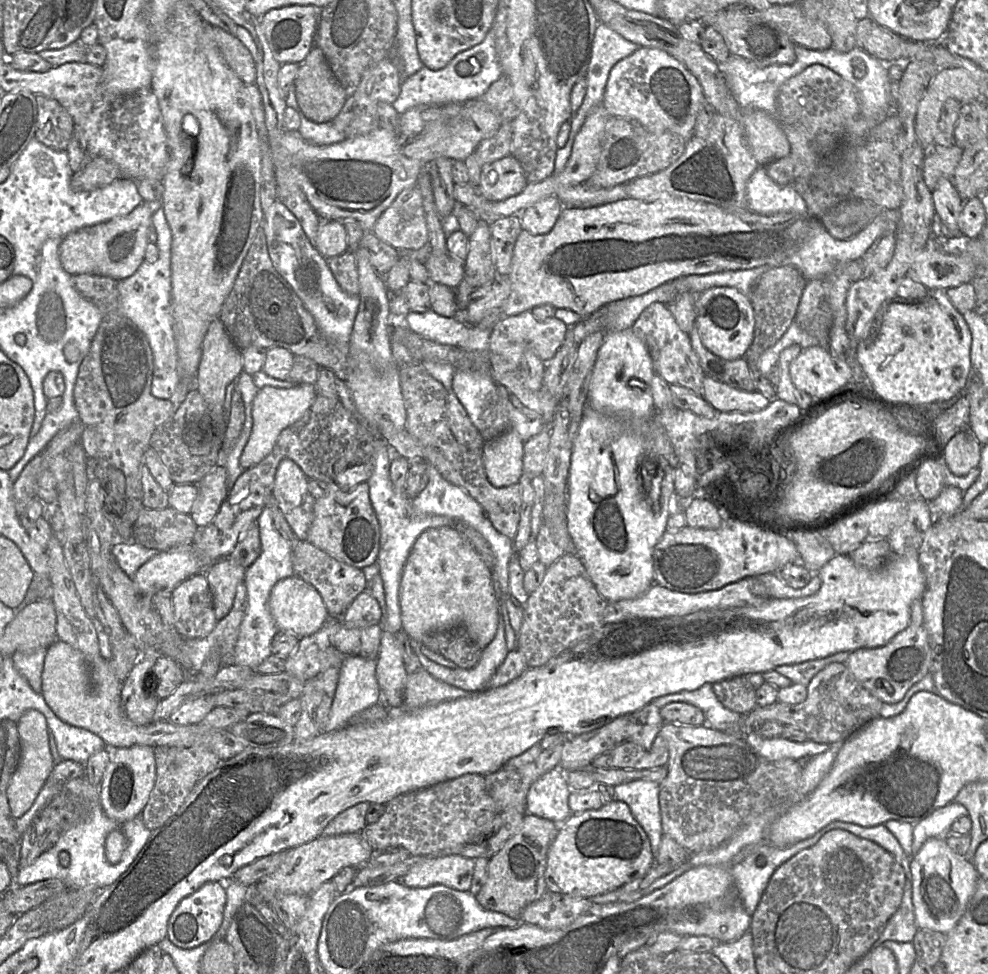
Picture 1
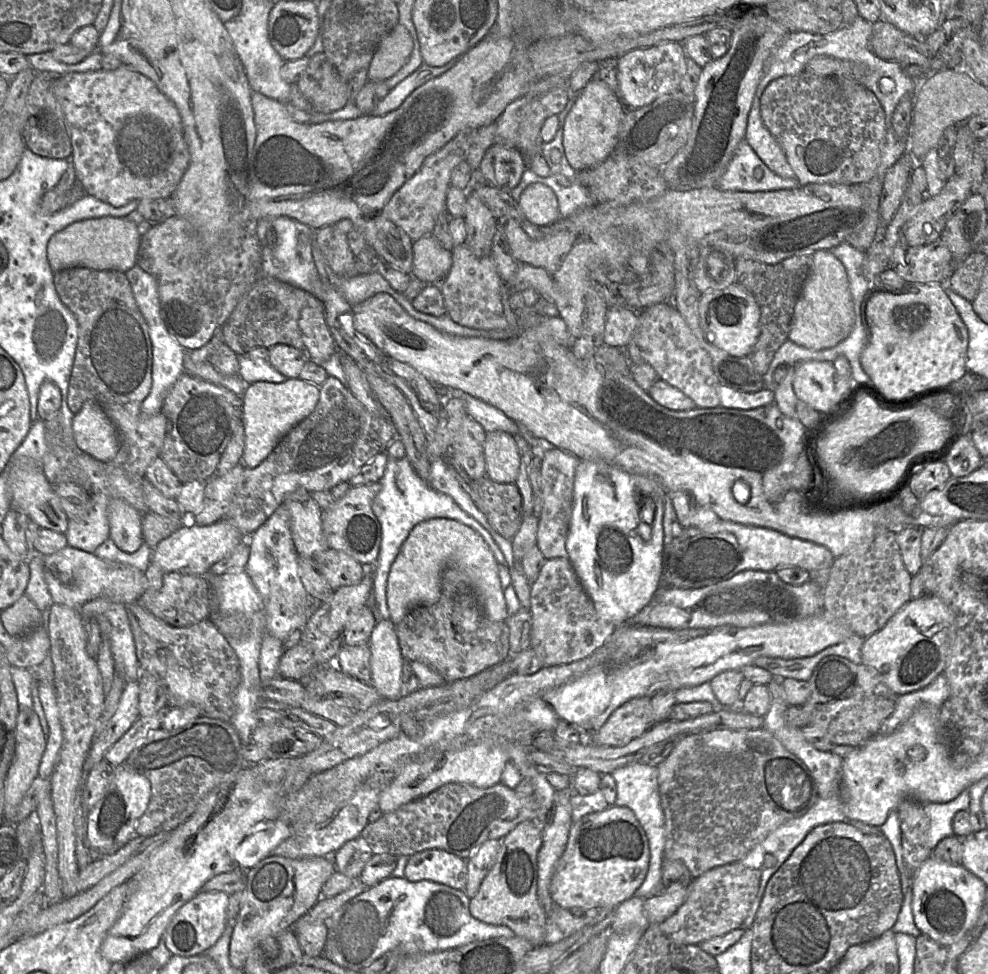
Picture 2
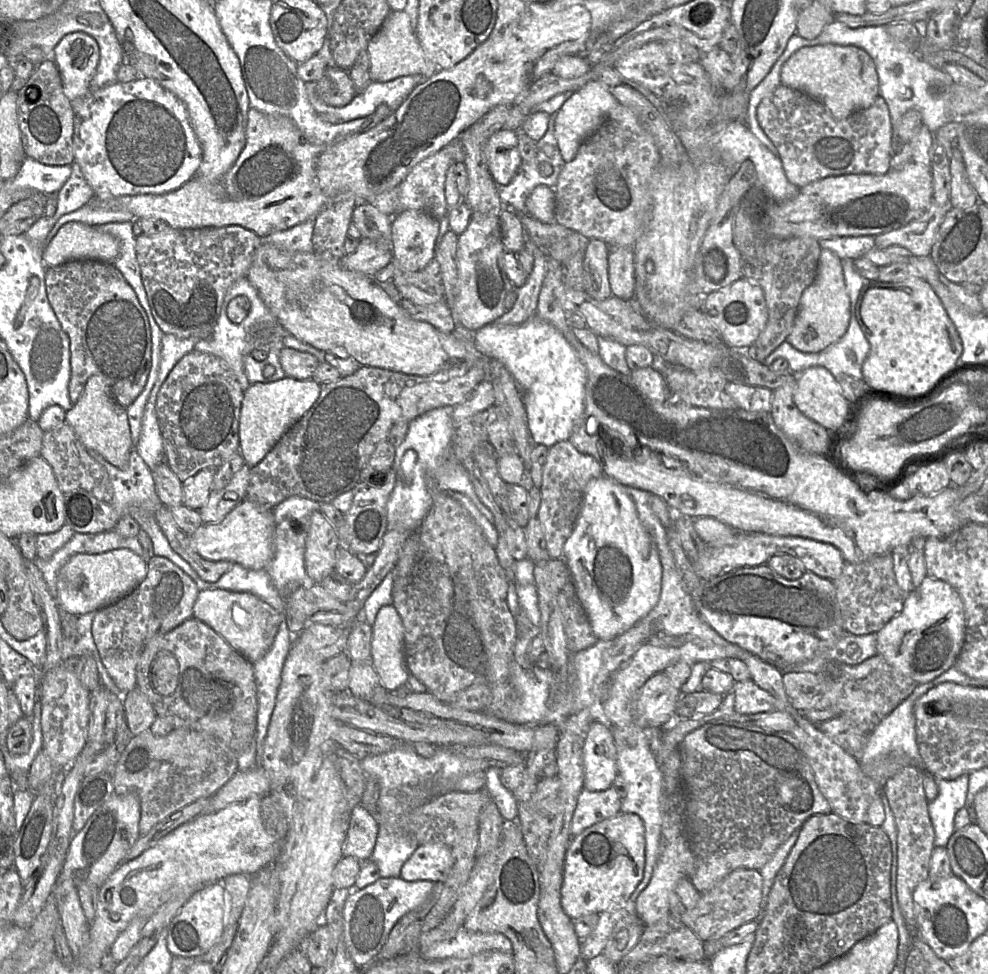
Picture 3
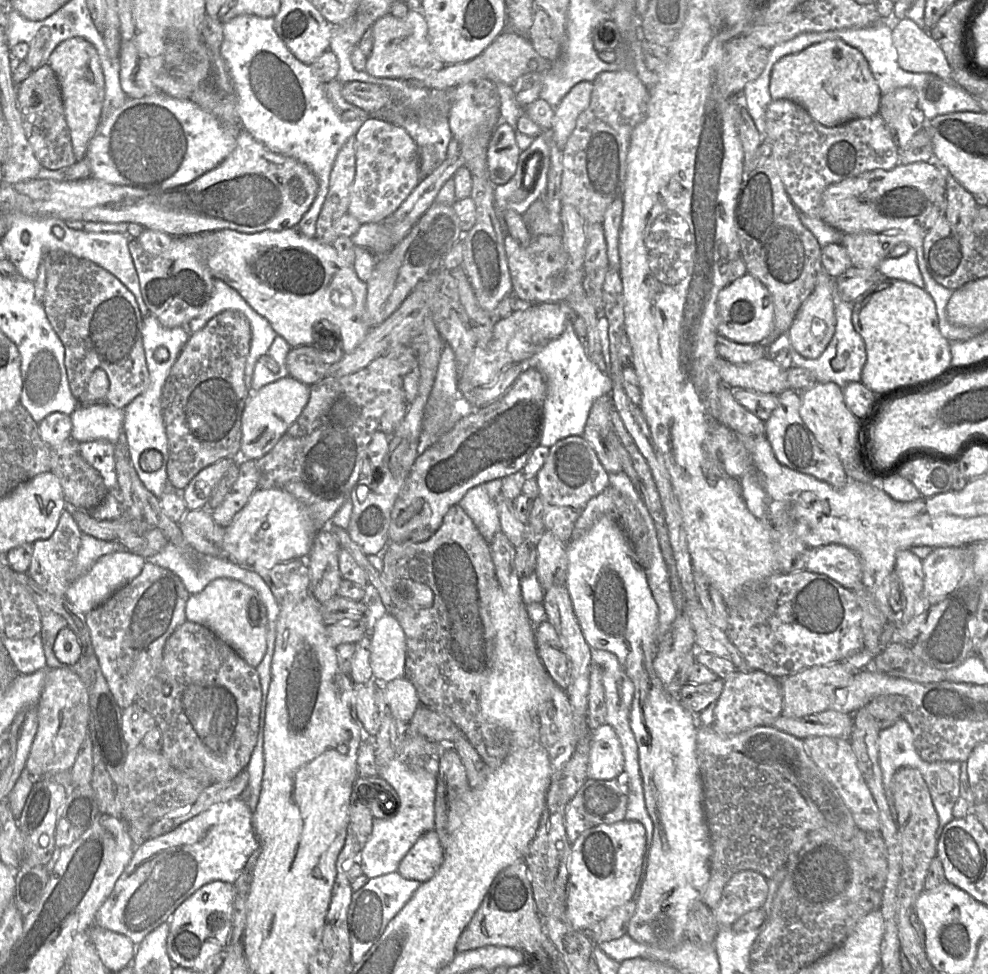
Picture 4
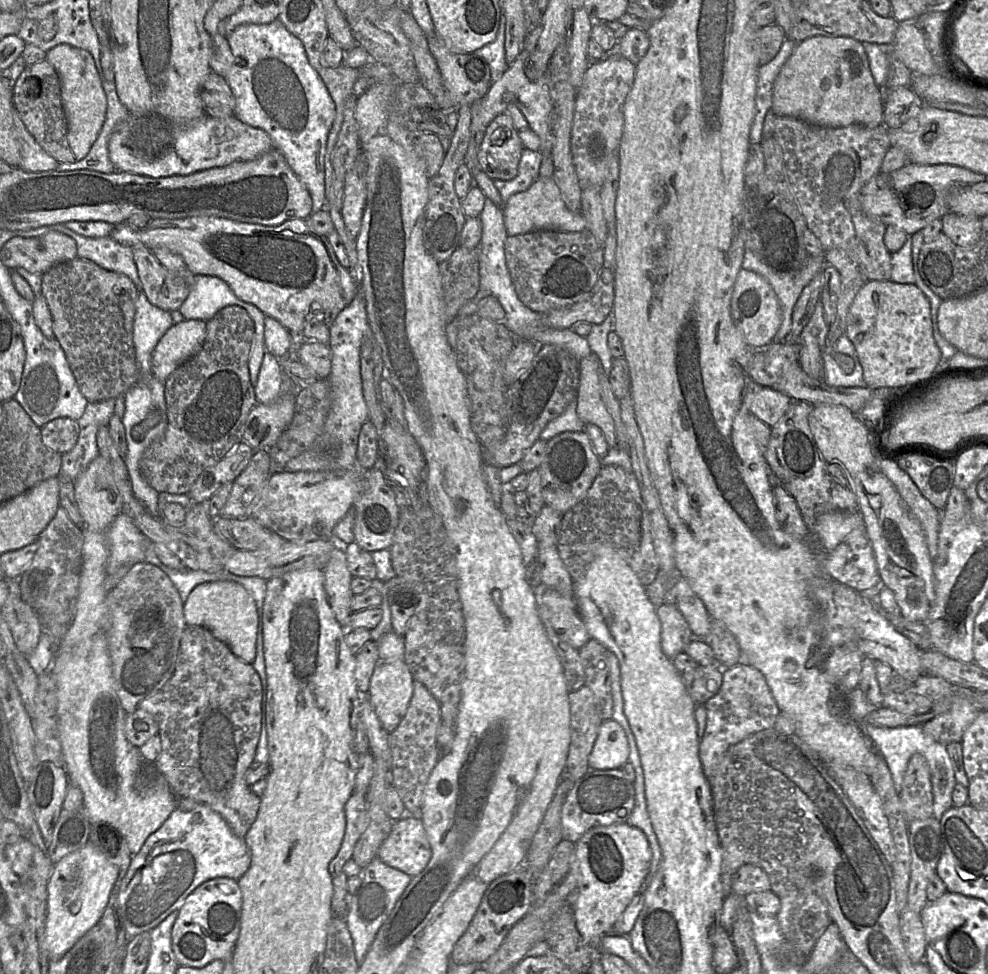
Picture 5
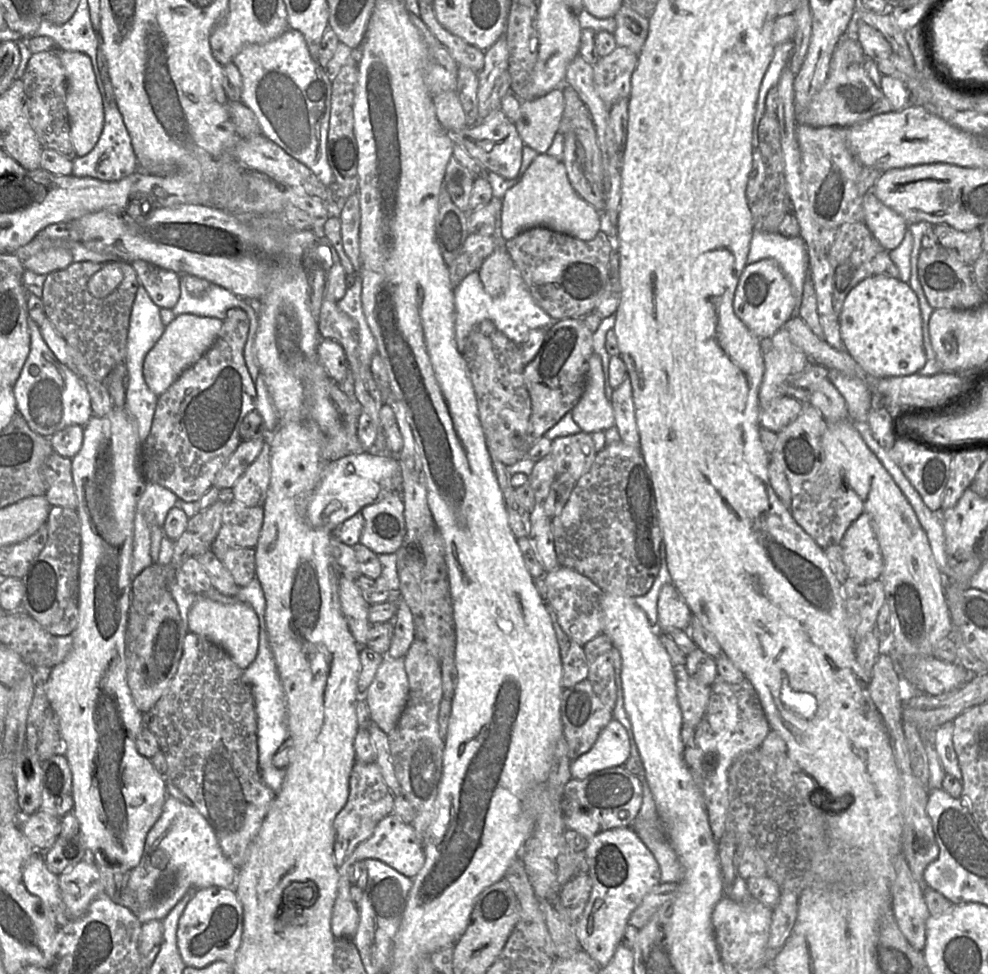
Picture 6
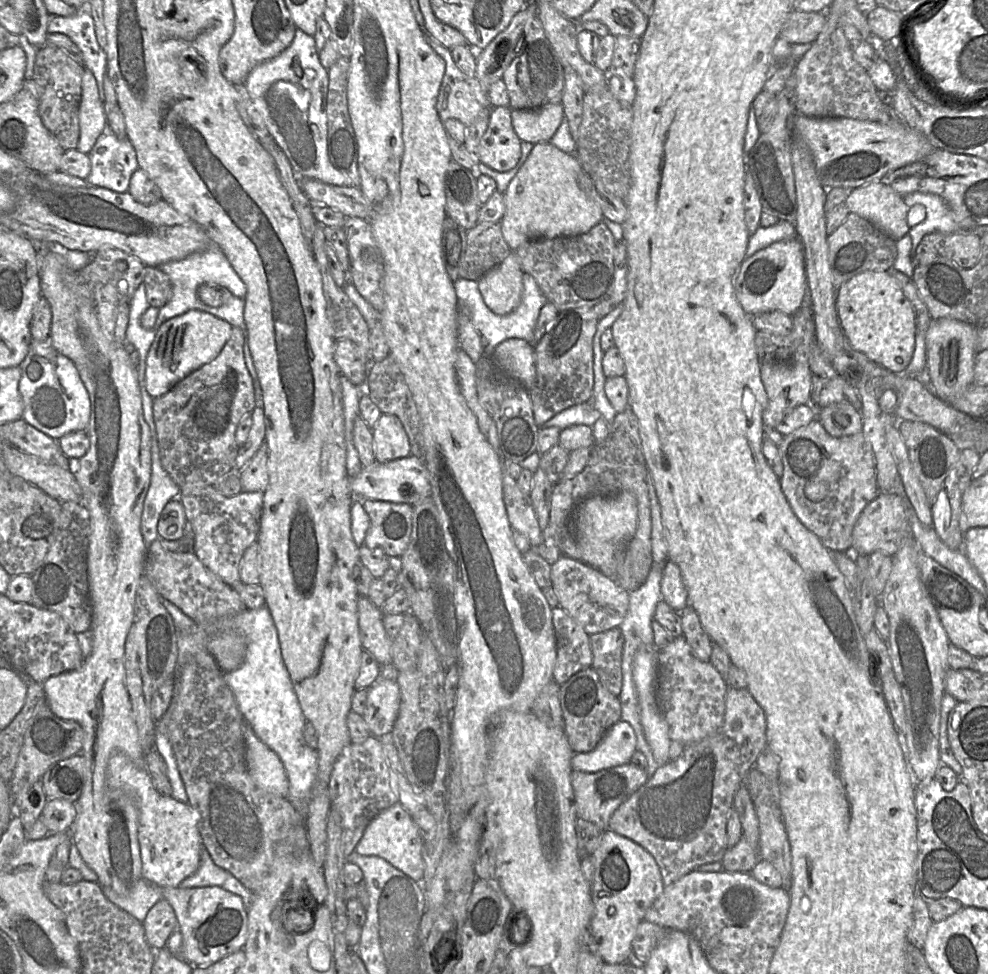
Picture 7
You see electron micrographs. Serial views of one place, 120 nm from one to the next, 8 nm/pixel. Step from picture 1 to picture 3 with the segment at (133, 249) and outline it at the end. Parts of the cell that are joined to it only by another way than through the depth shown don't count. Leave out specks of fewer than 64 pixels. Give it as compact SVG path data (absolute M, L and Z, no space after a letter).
M69 222L46 245L43 261L47 267L71 260L97 260L111 263L120 254L120 243L111 234L81 222Z

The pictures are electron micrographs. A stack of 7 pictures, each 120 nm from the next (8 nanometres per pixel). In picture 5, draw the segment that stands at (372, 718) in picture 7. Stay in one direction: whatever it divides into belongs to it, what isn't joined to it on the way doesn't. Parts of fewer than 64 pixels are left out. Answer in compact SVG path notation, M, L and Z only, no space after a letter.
M404 658L377 662L365 696L387 732L394 731L403 719L413 695L413 683Z

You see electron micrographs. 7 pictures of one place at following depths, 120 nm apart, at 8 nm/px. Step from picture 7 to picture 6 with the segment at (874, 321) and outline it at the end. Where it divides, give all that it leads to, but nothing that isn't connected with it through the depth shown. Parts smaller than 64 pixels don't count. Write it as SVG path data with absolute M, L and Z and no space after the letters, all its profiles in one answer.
M880 275L865 278L846 296L839 323L847 352L876 379L917 374L926 363L919 300L909 283Z

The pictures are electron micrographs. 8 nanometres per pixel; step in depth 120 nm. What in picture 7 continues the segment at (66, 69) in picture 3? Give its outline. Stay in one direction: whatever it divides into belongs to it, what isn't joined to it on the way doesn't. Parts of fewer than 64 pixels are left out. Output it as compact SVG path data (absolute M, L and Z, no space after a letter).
M85 69L82 77L82 96L79 107L80 137L77 149L88 154L105 131L107 116L100 100L93 73Z

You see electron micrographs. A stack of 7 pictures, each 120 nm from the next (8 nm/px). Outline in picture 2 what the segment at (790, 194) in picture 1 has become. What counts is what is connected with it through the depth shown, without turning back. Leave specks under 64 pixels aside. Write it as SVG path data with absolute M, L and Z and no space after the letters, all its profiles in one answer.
M746 138L740 142L725 173L716 183L716 187L719 189L733 192L788 190L799 186L796 178L784 178L774 173L752 149Z

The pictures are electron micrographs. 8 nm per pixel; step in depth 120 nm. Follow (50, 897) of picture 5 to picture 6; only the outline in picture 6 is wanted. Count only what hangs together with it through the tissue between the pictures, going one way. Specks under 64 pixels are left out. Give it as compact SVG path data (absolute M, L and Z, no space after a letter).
M80 860L58 875L59 888L70 915L83 915L93 899L104 891L104 884L96 866Z

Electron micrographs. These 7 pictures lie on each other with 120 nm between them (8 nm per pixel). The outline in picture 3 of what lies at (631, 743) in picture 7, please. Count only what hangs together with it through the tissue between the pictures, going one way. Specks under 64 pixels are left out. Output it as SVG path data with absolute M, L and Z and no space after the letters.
M594 721L583 743L583 788L604 791L612 786L619 775L616 748L610 731Z

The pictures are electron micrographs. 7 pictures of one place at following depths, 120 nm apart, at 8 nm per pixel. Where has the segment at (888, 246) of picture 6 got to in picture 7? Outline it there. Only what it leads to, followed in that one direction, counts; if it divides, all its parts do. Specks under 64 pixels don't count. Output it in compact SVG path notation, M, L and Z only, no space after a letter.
M883 180L853 188L845 204L850 212L867 219L895 240L909 232L908 207L903 196Z

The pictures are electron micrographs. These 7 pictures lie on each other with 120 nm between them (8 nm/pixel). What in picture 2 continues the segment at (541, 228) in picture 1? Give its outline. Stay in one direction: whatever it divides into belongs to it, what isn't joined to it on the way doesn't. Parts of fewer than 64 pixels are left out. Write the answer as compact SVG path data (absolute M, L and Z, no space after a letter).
M542 183L527 186L518 203L528 221L536 226L549 225L560 217L555 193Z

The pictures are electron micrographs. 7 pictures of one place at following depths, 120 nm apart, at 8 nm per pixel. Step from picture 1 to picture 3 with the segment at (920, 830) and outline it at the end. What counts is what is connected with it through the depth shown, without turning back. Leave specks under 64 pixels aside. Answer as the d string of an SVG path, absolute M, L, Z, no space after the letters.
M966 774L953 780L934 778L938 795L928 802L928 813L935 834L934 845L945 847L955 831L954 816L959 809L964 807L969 778Z

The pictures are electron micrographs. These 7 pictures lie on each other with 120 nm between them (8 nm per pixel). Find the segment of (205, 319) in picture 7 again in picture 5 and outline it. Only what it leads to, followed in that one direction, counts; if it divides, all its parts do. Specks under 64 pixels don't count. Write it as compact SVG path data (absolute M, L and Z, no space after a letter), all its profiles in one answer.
M184 319L163 335L151 357L153 375L162 382L202 347L207 332L207 322Z

